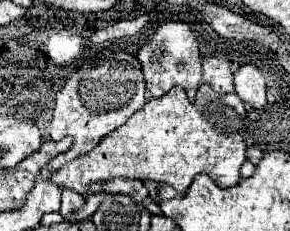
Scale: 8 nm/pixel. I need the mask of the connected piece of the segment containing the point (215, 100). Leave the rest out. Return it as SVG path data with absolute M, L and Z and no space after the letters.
M209 84L199 86L195 102L187 100L181 86L175 86L165 96L145 102L145 106L137 110L121 128L111 132L85 156L65 164L53 174L51 180L55 180L61 188L71 188L79 194L83 194L93 182L117 176L159 180L171 184L179 192L185 192L191 186L191 180L205 172L217 186L231 188L239 184L239 170L247 160L241 122L245 116L247 112L243 112L243 106L235 106L233 98L227 98L227 94L215 94Z

